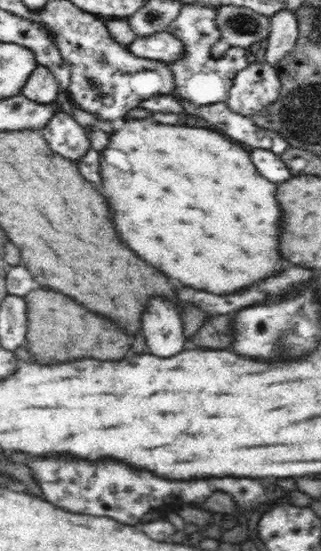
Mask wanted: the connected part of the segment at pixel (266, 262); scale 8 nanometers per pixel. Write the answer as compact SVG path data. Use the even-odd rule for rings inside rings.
M148 120L126 121L124 128L112 136L112 144L102 154L102 176L106 180L102 194L108 198L108 202L116 210L116 224L118 224L122 238L130 244L130 248L134 248L140 256L144 256L146 262L150 262L158 270L166 272L166 276L176 278L182 284L198 288L198 290L206 290L206 292L214 292L214 294L236 294L262 280L268 280L268 278L284 272L284 258L280 256L280 204L276 204L278 184L264 180L264 176L260 176L260 172L256 172L250 152L246 148L242 148L240 144L228 140L226 136L206 130L206 128L166 126L166 124L154 124Z

